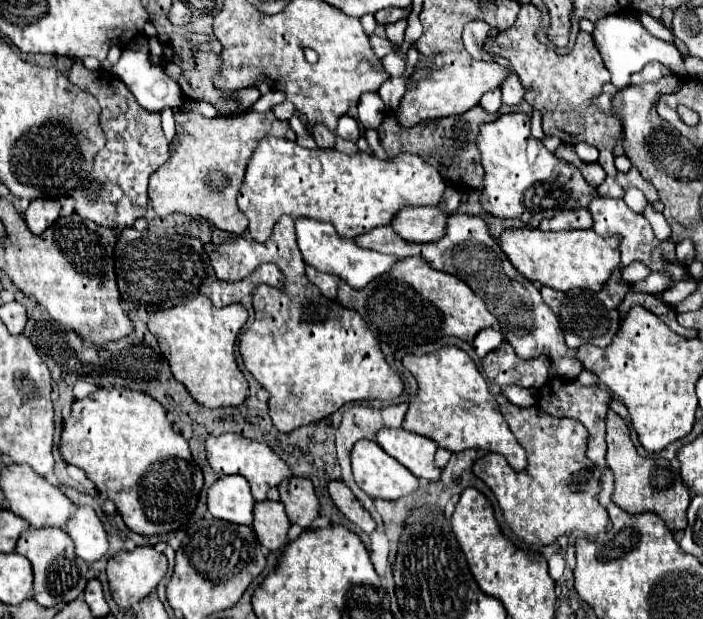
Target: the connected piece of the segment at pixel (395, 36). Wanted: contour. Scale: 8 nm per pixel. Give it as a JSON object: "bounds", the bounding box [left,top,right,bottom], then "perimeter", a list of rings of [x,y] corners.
{"bounds":[385,19,407,44],"perimeter":[[[401,19],[399,22],[395,22],[395,24],[387,24],[387,26],[385,26],[387,38],[389,38],[393,44],[401,44],[401,42],[404,41],[407,25],[407,19]]]}

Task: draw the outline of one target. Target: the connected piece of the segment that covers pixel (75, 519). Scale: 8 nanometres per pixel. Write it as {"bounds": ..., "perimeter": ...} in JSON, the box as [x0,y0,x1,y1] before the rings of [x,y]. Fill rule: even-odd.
{"bounds":[65,506,109,564],"perimeter":[[[77,506],[67,520],[65,532],[75,542],[75,554],[87,564],[99,560],[109,548],[103,524],[91,506]]]}

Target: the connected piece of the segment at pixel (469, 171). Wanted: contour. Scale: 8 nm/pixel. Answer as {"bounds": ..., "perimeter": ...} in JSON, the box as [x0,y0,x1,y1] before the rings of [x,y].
{"bounds":[377,106,499,192],"perimeter":[[[475,106],[475,108],[467,110],[465,114],[439,118],[439,120],[425,120],[411,128],[403,128],[395,122],[393,116],[387,116],[383,120],[383,124],[377,128],[377,132],[379,132],[381,146],[385,148],[385,152],[389,156],[399,156],[403,152],[415,154],[415,156],[427,160],[427,164],[431,164],[433,168],[437,168],[439,174],[453,186],[471,188],[471,190],[479,192],[481,180],[483,180],[483,166],[479,160],[479,150],[475,146],[475,138],[479,134],[479,126],[483,122],[495,120],[497,116],[499,114],[489,114],[481,106]]]}

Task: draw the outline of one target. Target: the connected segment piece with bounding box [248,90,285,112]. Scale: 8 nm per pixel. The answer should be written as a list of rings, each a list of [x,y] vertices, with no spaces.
[[[271,90],[271,92],[267,92],[265,96],[261,96],[261,98],[255,102],[255,106],[249,107],[248,110],[255,112],[265,112],[265,110],[269,110],[269,108],[273,108],[275,104],[281,104],[281,102],[285,102],[285,96],[283,96],[283,92]]]

